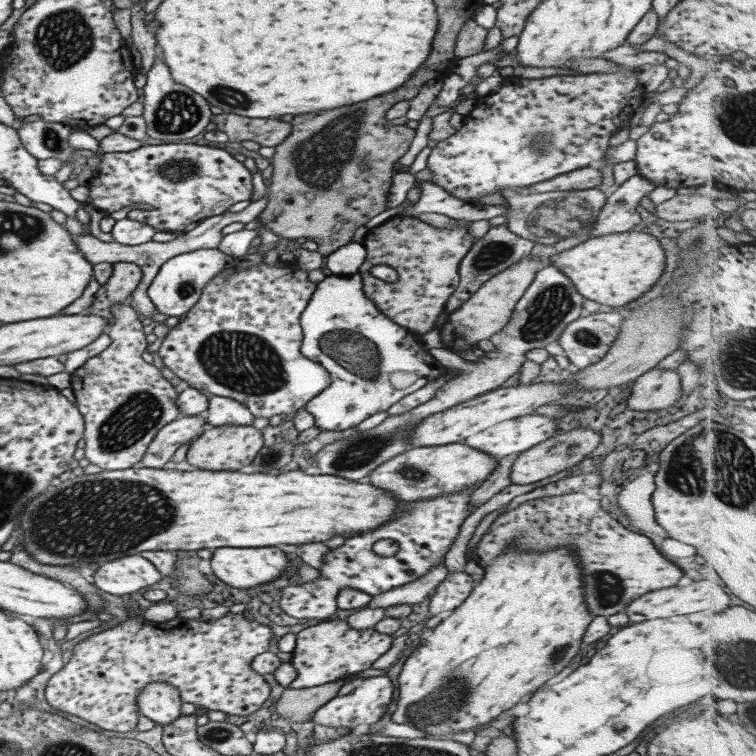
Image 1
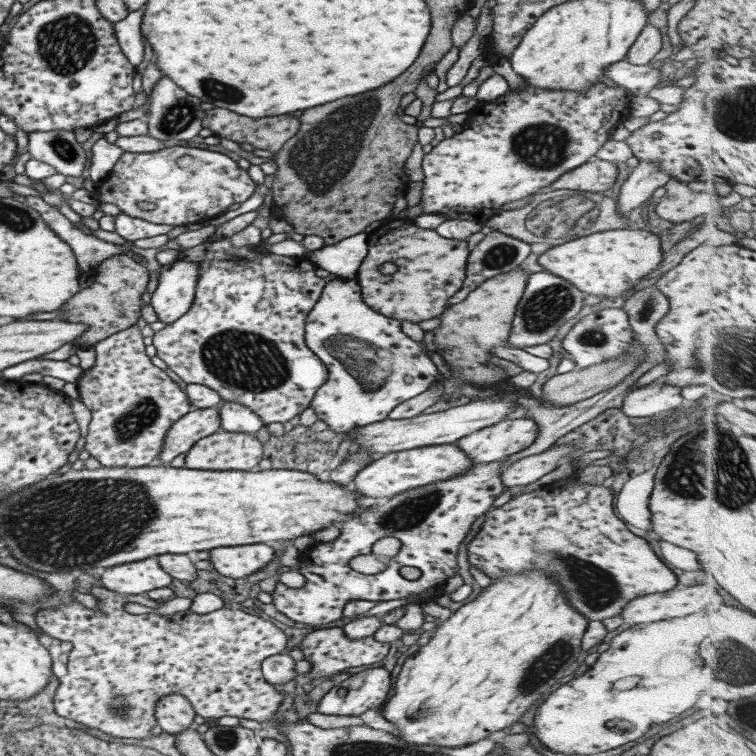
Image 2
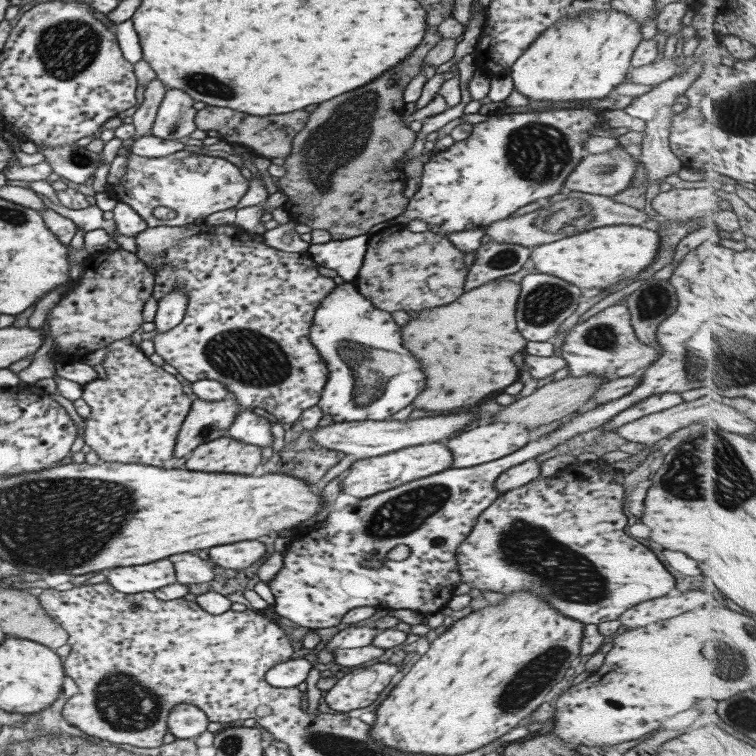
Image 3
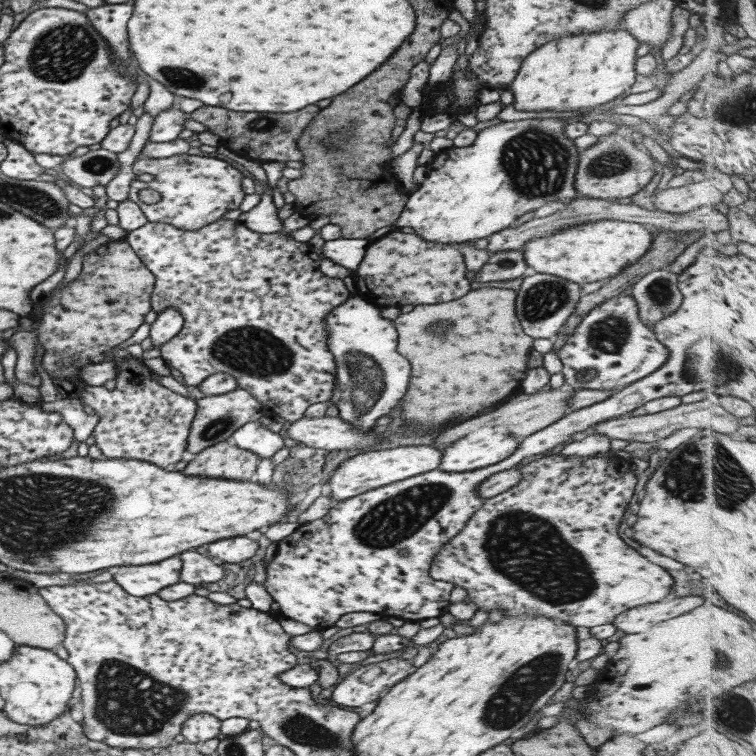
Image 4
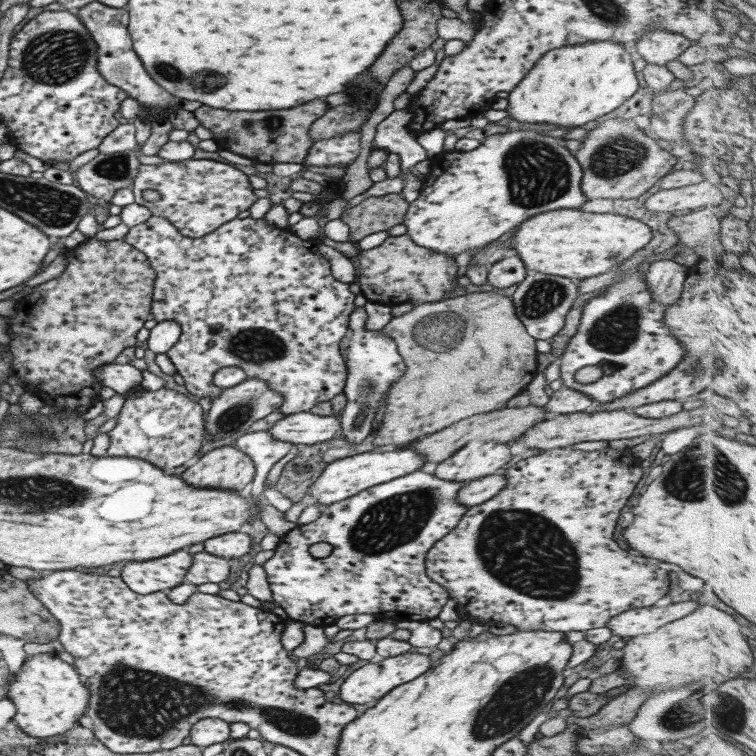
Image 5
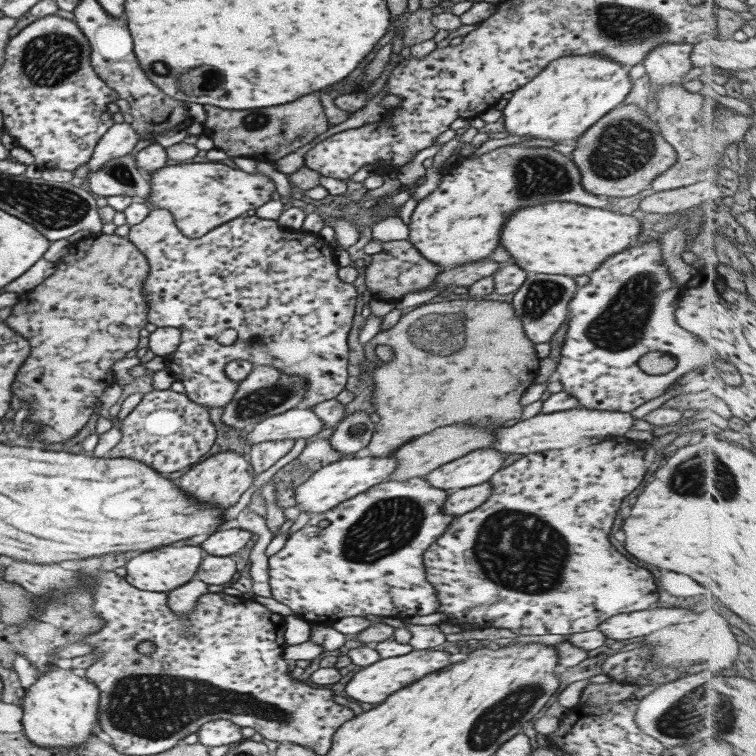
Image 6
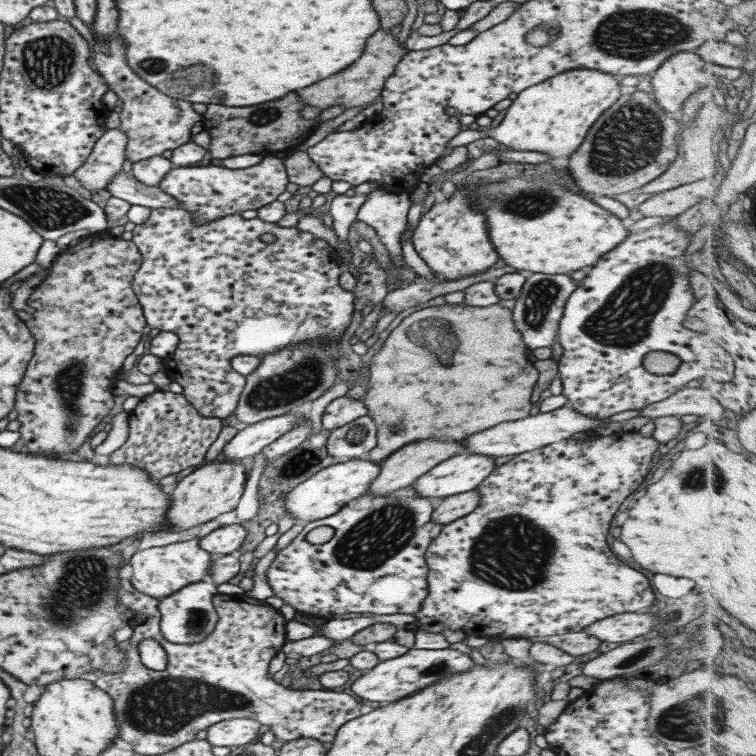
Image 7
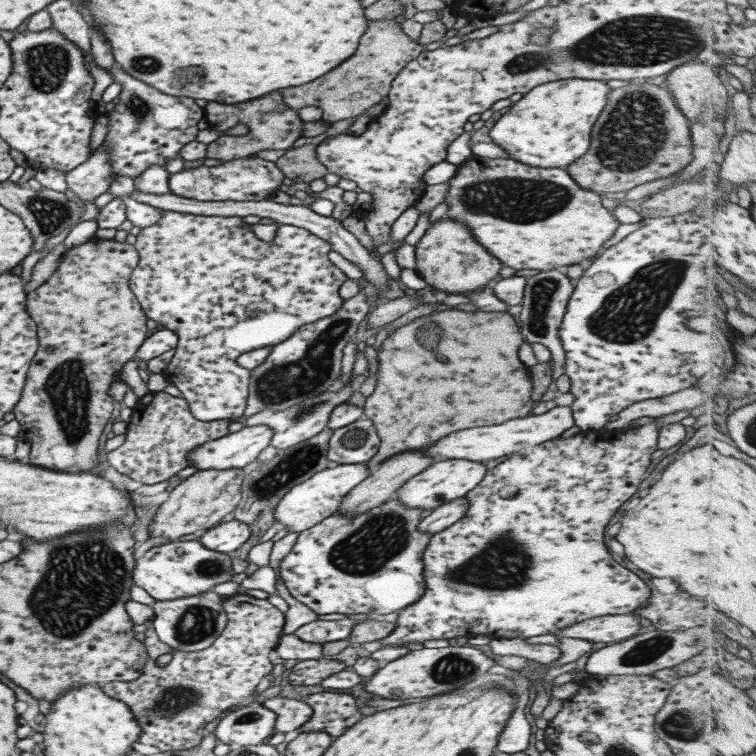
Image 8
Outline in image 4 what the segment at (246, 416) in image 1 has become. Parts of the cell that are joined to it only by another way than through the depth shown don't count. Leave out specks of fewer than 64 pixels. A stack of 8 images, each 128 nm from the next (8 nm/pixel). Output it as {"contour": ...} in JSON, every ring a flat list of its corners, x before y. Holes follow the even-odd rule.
{"contour":[[257,420,245,421,231,434,230,443,241,450,247,450,261,458,271,458,283,448,283,440,278,433,271,432]]}

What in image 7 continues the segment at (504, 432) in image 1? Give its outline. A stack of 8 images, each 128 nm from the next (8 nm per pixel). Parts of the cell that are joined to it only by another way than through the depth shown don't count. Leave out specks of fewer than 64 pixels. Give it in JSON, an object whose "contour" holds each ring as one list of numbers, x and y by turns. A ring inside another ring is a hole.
{"contour":[[459,453,443,462,414,482,418,497,442,498,473,490,494,469,494,458,482,454]]}

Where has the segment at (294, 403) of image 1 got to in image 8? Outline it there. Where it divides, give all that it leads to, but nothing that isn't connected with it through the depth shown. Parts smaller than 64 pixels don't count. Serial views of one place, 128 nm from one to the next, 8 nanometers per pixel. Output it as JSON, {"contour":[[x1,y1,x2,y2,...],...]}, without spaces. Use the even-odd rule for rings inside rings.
{"contour":[[162,211,154,225,140,228,135,237,138,263,128,278,128,287,145,317,177,336,175,352,161,376,179,390,198,421,231,422,243,414,248,373,235,362,240,354,273,347,299,326,331,317,343,305,338,291,347,277,327,259,328,242,289,224,278,225,273,240,265,242,257,239,249,226,238,216]]}

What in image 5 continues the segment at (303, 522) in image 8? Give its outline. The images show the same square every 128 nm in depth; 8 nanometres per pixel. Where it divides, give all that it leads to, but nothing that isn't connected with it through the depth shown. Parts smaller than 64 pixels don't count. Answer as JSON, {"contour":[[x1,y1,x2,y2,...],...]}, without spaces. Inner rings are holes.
{"contour":[[407,447,397,448,395,451,370,451,349,455,331,461,308,488,307,494,321,506,330,505,369,487,419,471,422,464,424,464,424,456,409,450]]}

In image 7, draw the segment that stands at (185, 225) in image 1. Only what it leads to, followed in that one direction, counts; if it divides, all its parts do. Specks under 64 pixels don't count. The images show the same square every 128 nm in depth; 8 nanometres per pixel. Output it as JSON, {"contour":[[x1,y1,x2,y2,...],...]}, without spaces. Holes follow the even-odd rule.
{"contour":[[276,156,262,157,259,163,247,168,229,169,221,165,187,165,170,169,160,178,158,187,178,202,194,222,209,222,228,214,240,214,243,210,257,210,273,202,285,190,288,178,283,159]]}

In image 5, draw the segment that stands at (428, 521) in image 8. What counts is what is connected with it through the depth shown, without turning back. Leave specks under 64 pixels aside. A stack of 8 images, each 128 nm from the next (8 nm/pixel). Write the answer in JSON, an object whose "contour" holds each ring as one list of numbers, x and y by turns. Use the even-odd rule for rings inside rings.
{"contour":[[501,472,465,483,456,494,456,501,469,508,481,504,495,496,506,485,506,478]]}

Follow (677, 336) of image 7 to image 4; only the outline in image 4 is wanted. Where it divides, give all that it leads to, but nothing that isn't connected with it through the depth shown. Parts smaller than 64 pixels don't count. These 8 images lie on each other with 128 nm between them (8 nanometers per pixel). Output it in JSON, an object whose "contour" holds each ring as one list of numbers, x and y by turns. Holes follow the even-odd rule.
{"contour":[[621,294,591,308,557,353,562,362,560,373,564,379,564,386,576,391,619,391,624,386,659,370,665,364,667,355,666,347,655,339,655,334,647,323,641,322,633,297],[587,370,594,370,595,378,591,378,589,382,579,382,577,376,583,376]]}

